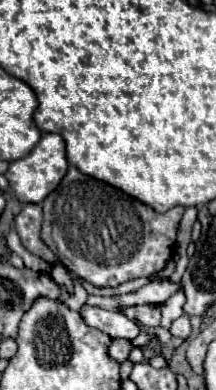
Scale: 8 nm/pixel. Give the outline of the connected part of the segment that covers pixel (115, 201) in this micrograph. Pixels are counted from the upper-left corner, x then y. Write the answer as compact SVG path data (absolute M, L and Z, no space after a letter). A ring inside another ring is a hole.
M70 166L58 188L46 196L42 202L44 208L44 224L42 224L42 240L52 246L60 258L60 262L82 280L94 286L118 286L122 282L134 280L138 276L150 276L164 268L166 260L174 252L178 224L184 214L184 206L174 206L164 214L154 212L150 206L138 202L136 198L124 194L122 190L112 188L100 180L94 180L82 174L78 168Z

